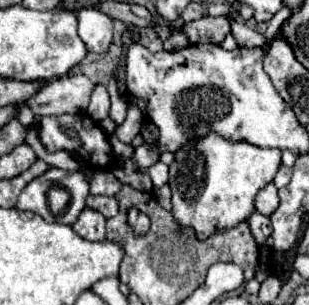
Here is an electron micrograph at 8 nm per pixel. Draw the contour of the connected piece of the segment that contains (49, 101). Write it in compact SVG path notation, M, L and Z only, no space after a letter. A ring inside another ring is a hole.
M65 75L47 83L35 97L27 99L25 105L37 115L65 115L83 113L89 105L95 83L85 75Z

